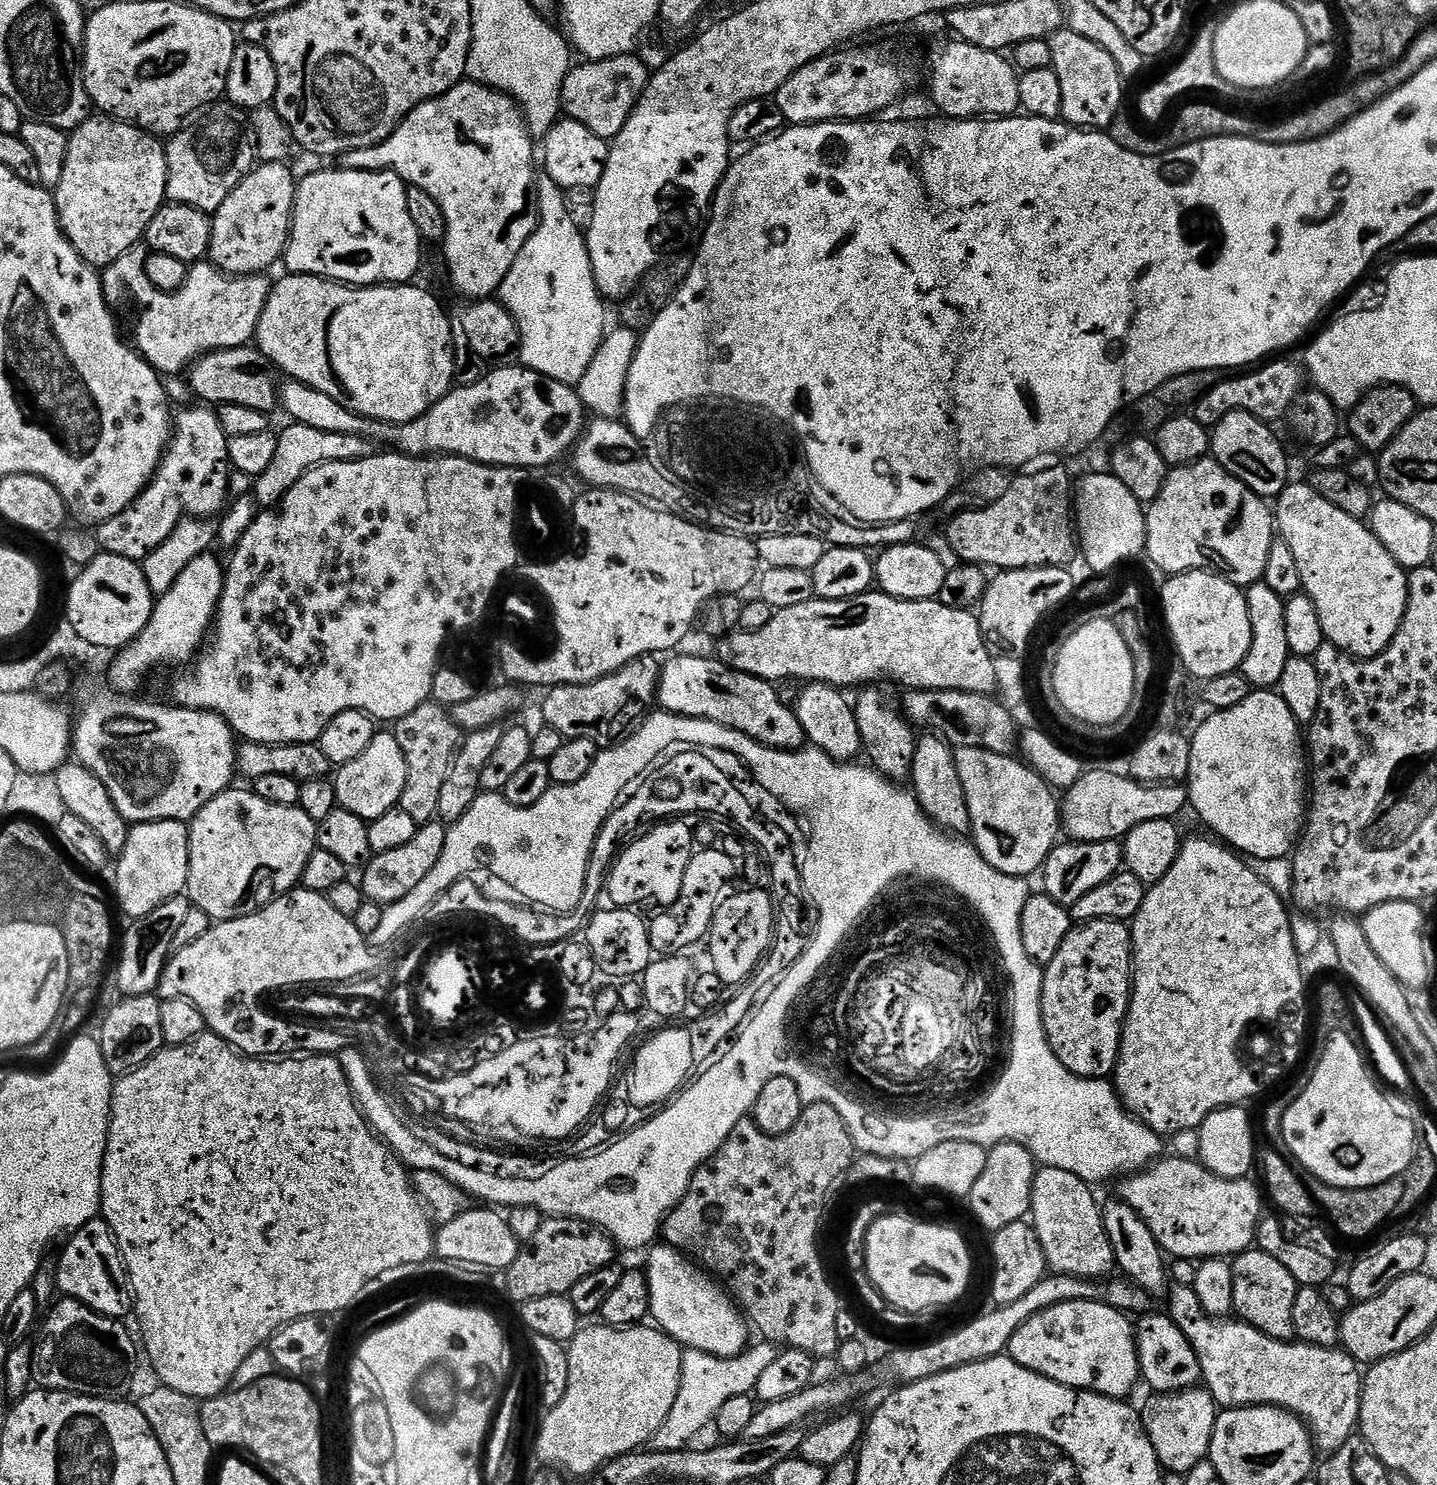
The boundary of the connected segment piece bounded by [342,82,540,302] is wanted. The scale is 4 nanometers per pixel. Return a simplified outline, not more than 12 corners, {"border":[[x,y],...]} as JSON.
{"border":[[461,82],[345,152],[442,206],[453,286],[499,293],[540,221],[511,96]]}

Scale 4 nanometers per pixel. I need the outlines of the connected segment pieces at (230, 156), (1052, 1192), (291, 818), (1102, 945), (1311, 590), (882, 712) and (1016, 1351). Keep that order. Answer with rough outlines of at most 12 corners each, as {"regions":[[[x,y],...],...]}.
{"regions":[[[235,104],[167,141],[166,197],[214,214],[254,167]],[[1037,1167],[1030,1223],[1055,1275],[1117,1271],[1102,1204]],[[255,791],[188,829],[191,907],[214,922],[296,888],[317,821]],[[1123,920],[1073,927],[1044,968],[1062,1066],[1116,1071],[1132,1001]],[[1307,482],[1274,524],[1325,641],[1390,646],[1408,572],[1364,520]],[[884,686],[854,707],[867,763],[887,780],[912,775],[917,733]],[[1075,1300],[1034,1314],[1007,1355],[1062,1386],[1141,1383],[1125,1313]]]}

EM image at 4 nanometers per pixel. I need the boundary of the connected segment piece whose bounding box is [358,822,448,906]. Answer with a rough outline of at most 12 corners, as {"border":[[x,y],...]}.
{"border":[[443,823],[373,855],[358,883],[367,903],[401,902],[436,866]]}

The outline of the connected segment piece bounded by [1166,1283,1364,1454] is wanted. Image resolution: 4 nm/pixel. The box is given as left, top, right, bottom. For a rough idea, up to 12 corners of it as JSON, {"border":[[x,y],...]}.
{"border":[[1173,1283],[1167,1311],[1221,1409],[1299,1416],[1317,1453],[1357,1431],[1362,1368],[1339,1347],[1275,1340],[1206,1315]]}

